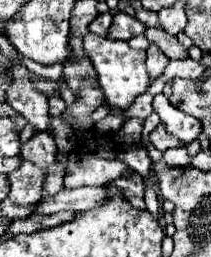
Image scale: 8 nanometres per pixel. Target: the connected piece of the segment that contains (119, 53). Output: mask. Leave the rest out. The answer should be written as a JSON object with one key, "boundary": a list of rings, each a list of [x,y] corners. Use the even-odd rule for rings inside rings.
{"boundary":[[[88,33],[84,37],[84,49],[92,59],[92,65],[98,73],[98,83],[112,107],[126,111],[138,95],[146,93],[150,85],[150,77],[146,71],[146,51],[132,49],[126,41],[114,41],[108,37],[98,37],[94,33]]]}

